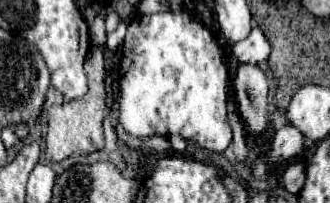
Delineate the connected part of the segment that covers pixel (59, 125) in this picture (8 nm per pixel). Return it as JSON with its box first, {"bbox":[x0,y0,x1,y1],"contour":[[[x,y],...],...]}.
{"bbox":[46,49,106,161],"contour":[[[92,49],[86,57],[84,71],[88,75],[88,91],[84,97],[52,105],[50,109],[50,123],[48,123],[48,135],[46,135],[46,157],[48,161],[62,161],[74,153],[86,155],[92,151],[100,151],[104,147],[104,135],[102,135],[102,119],[106,102],[106,67],[104,67],[104,53],[102,49]]]}

